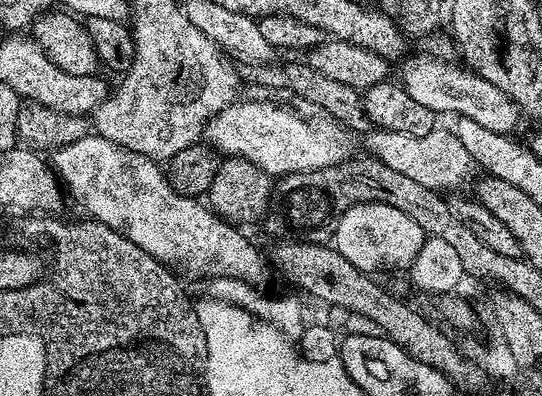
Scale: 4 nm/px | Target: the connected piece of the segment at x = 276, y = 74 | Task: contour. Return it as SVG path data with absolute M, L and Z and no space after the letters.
M269 61L264 65L246 66L249 68L243 71L244 78L250 84L259 87L270 89L282 87L283 90L290 91L293 95L302 95L311 106L318 107L321 111L326 111L333 118L330 120L334 124L340 125L350 132L358 131L358 133L364 133L370 130L371 124L365 112L365 100L360 90L352 88L351 85L335 81L334 78L327 77L326 74L316 72L305 61L300 61L300 63L277 62Z

